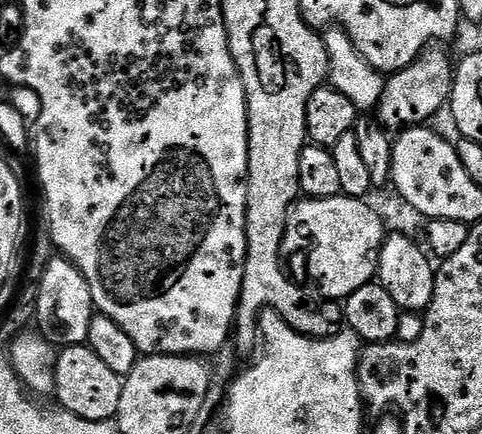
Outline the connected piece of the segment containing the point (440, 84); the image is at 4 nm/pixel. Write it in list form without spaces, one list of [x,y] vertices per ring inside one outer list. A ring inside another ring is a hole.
[[[431,48],[420,54],[413,64],[398,70],[384,81],[377,107],[377,121],[388,132],[400,132],[407,127],[422,127],[451,100],[451,83],[455,80],[455,66],[443,48]]]

